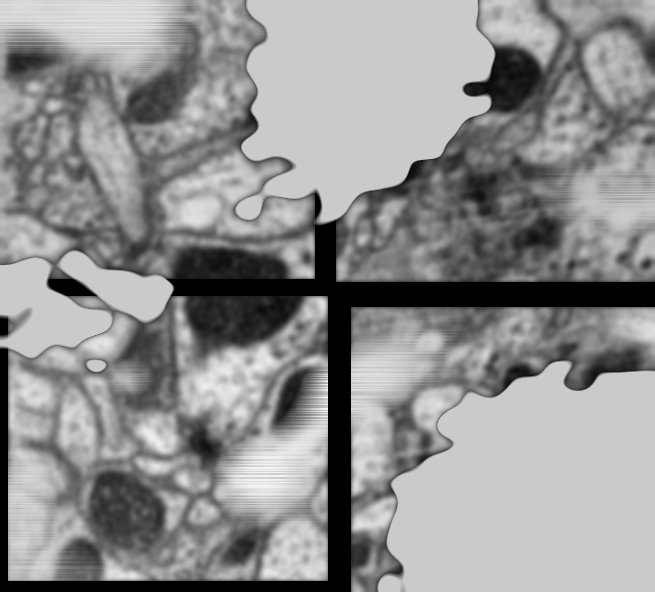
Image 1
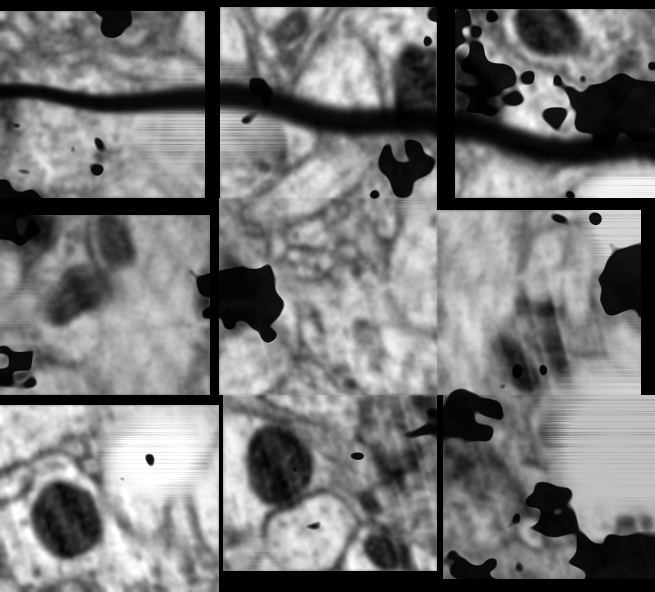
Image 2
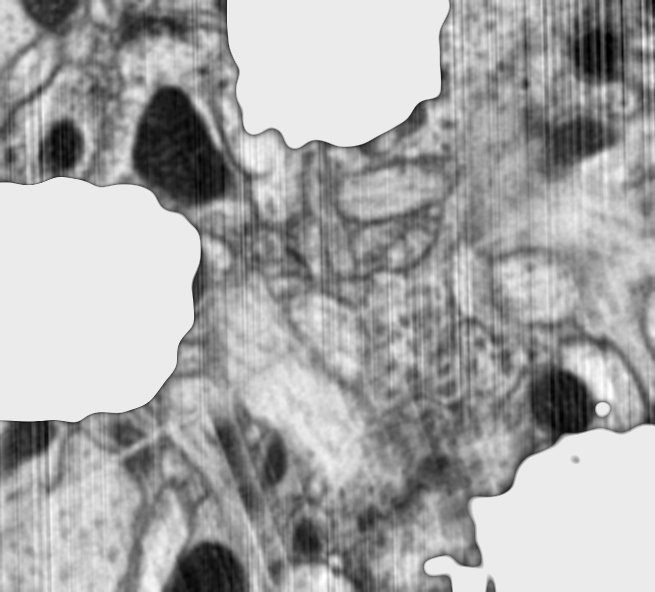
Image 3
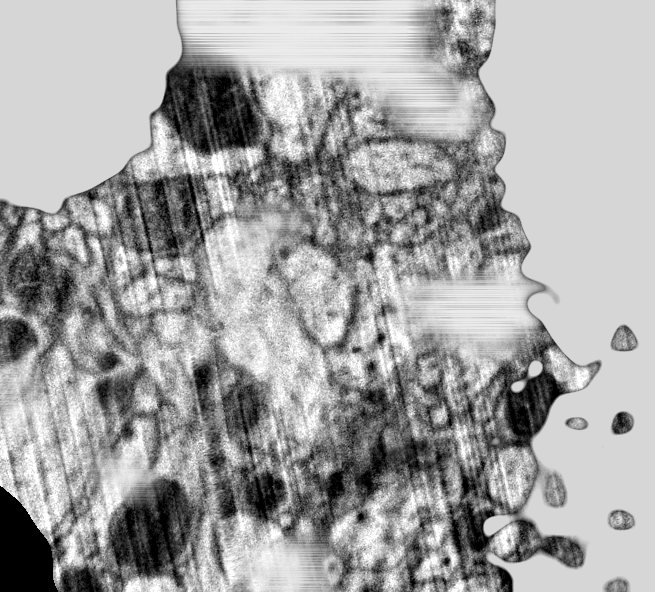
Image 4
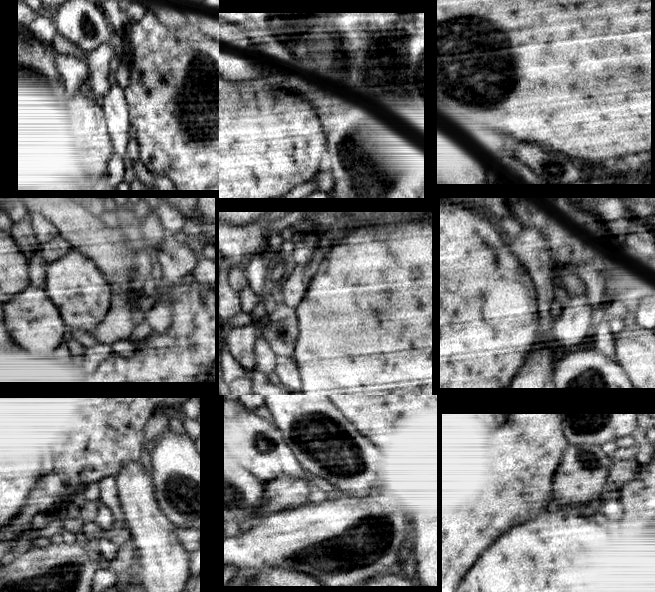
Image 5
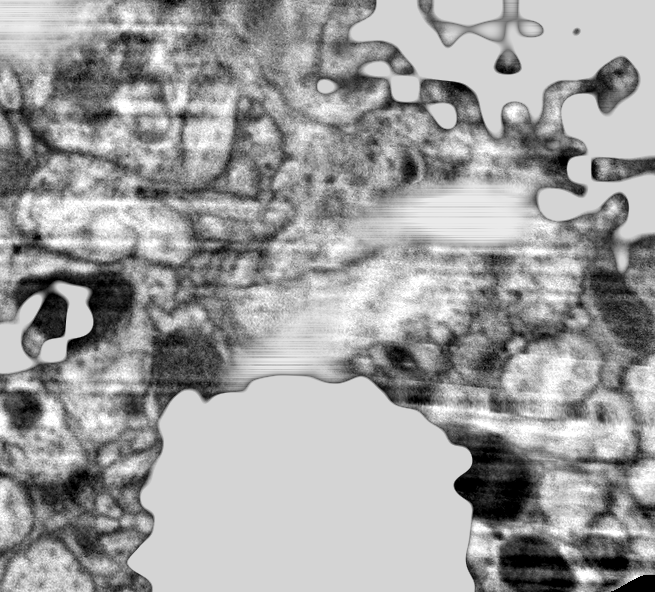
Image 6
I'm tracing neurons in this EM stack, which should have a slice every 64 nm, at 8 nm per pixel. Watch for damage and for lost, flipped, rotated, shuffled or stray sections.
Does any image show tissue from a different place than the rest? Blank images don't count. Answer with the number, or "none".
5

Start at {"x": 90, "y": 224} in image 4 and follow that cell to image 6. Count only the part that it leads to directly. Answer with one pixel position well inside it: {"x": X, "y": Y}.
{"x": 125, "y": 472}

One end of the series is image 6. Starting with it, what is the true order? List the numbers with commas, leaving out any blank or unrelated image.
6, 3, 4, 2, 1

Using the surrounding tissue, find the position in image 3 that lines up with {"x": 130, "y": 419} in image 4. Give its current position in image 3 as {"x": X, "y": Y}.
{"x": 162, "y": 489}

